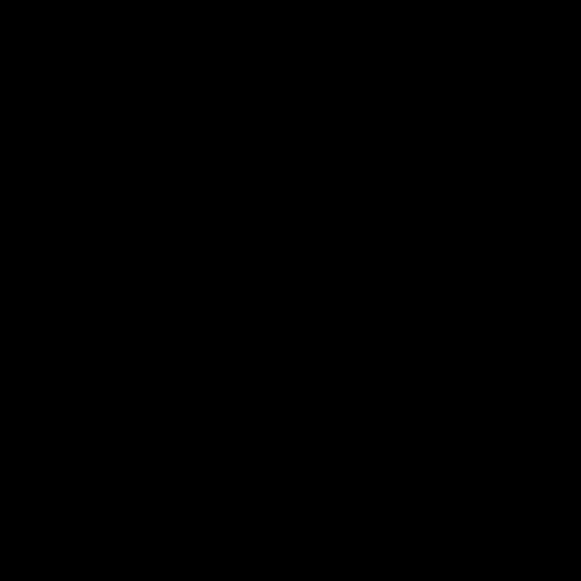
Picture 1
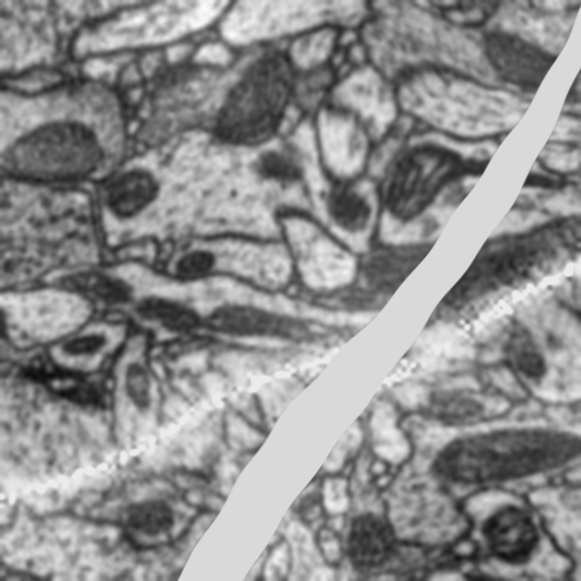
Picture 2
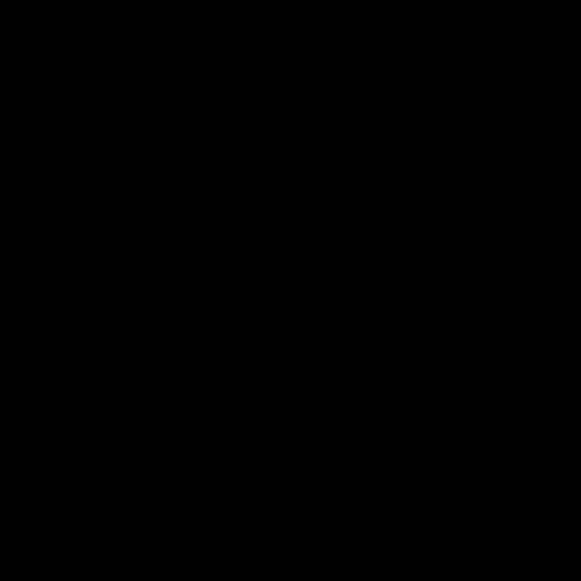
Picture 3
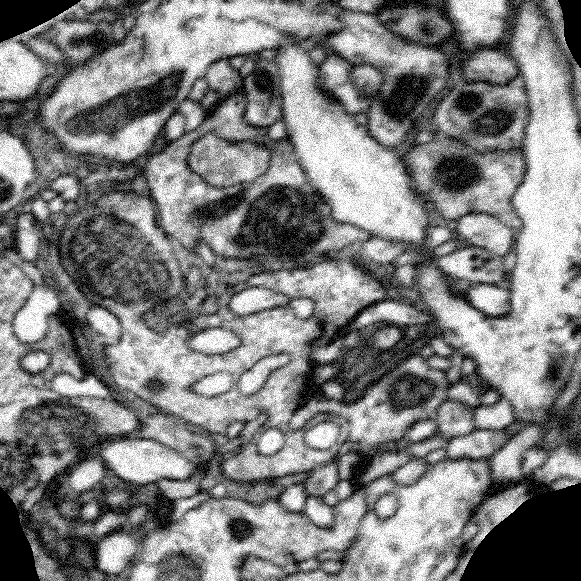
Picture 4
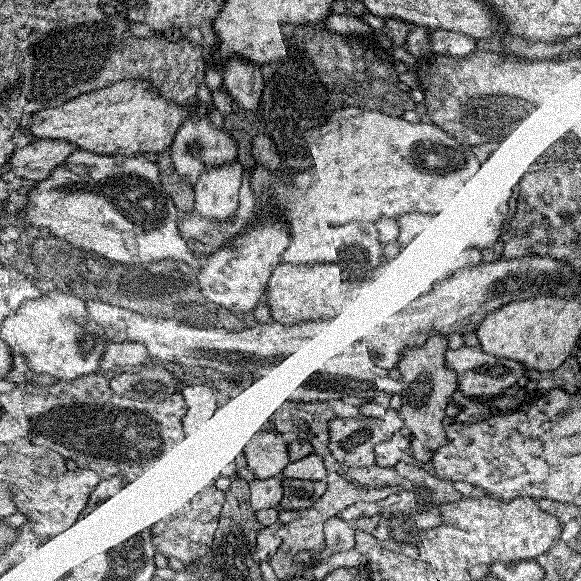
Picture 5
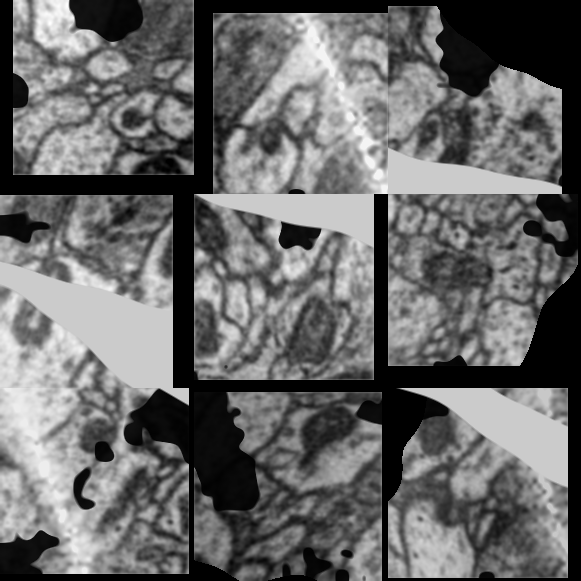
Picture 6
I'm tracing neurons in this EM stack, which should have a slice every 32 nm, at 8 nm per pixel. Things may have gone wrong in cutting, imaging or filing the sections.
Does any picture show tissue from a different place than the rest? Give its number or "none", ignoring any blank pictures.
4

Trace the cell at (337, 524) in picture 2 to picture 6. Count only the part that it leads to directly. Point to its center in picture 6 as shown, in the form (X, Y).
(431, 222)

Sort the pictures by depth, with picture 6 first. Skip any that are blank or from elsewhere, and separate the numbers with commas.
6, 5, 2

